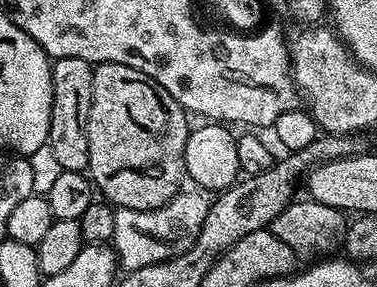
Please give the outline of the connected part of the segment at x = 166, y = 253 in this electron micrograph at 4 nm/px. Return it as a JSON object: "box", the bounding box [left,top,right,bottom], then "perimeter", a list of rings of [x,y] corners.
{"box":[111,191,210,271],"perimeter":[[[180,191],[165,206],[153,210],[133,210],[118,207],[114,215],[114,237],[111,245],[120,266],[124,270],[135,271],[153,266],[173,257],[181,256],[195,243],[210,202],[199,191]]]}

